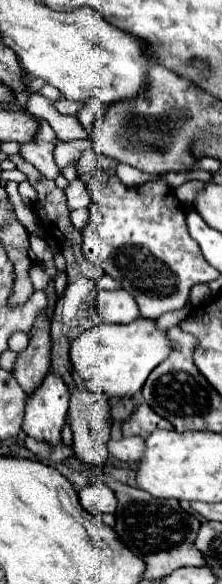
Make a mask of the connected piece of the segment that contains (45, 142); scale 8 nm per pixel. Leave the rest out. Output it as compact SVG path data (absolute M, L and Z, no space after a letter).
M40 119L34 139L28 143L19 144L20 155L28 163L32 163L46 179L56 179L60 175L60 169L54 161L56 143L58 143L58 137L54 129L44 119Z

